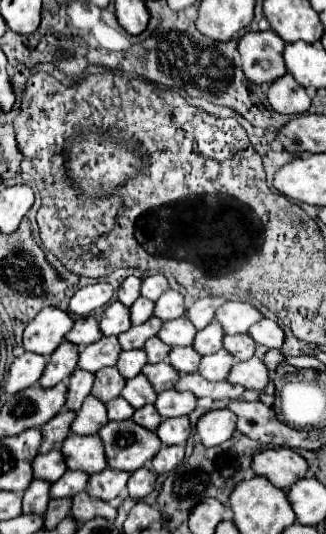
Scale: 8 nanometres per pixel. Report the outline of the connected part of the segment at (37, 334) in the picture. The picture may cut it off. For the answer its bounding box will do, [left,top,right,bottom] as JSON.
[23,308,73,356]

